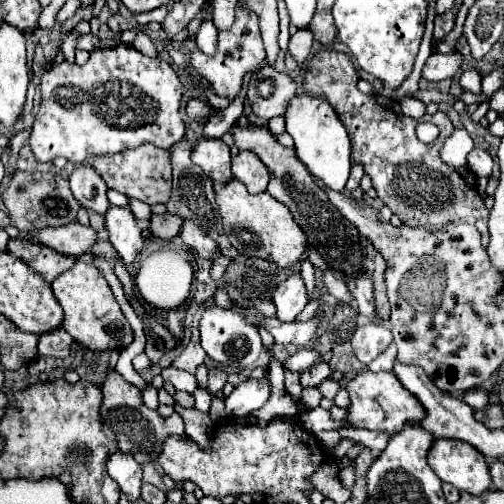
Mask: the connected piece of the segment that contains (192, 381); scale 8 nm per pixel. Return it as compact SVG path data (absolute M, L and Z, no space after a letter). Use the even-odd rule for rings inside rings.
M168 366L162 370L162 378L166 382L170 382L176 390L184 390L184 392L194 392L198 388L198 382L196 382L196 376L186 372L186 370L178 370L174 366Z

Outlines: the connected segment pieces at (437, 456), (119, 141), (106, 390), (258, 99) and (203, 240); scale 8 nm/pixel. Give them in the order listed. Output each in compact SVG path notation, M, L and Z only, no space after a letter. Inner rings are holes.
M436 440L428 452L428 464L442 482L454 484L462 492L482 494L492 488L486 458L466 442Z
M130 44L96 48L84 66L56 64L42 76L42 102L30 134L30 148L38 162L64 156L72 164L88 156L116 154L142 142L170 150L184 138L186 126L180 116L182 82L174 68L138 52Z
M116 370L106 372L106 378L102 384L102 394L104 394L104 400L100 406L102 420L116 434L120 450L130 452L138 464L156 462L160 456L160 450L162 450L162 442L172 434L176 434L176 436L184 434L184 420L180 414L174 412L170 418L160 418L156 410L148 410L146 406L142 406L140 390L134 384L126 382Z
M264 66L252 74L246 98L252 106L252 112L266 122L274 116L282 116L288 100L296 92L298 86L290 76L278 72L276 68Z
M184 220L182 224L182 232L180 232L180 240L196 254L204 256L204 258L210 258L214 256L214 252L218 250L216 242L212 238L208 238L194 222L190 220Z

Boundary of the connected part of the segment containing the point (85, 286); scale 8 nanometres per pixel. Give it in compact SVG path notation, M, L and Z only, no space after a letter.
M76 260L76 264L62 272L54 282L52 282L52 292L56 300L60 302L64 310L64 324L62 328L84 348L88 350L114 350L118 346L128 346L132 342L132 328L122 316L122 310L104 280L102 272L86 264L82 260Z

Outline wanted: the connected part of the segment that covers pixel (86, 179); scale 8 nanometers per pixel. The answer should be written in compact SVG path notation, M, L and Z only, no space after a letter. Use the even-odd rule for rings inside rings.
M78 166L70 174L70 190L74 198L84 206L98 214L104 214L108 210L108 198L106 198L106 182L92 166Z

